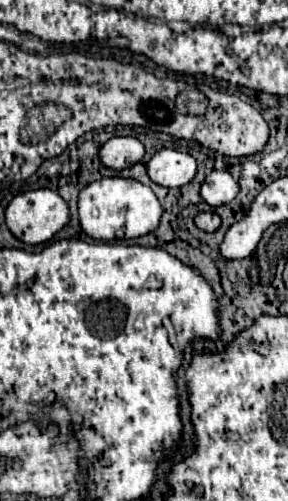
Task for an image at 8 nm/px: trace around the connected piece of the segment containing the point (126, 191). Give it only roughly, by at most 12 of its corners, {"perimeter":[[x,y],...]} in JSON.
{"perimeter":[[136,179],[80,193],[82,231],[98,241],[152,233],[162,207]]}

